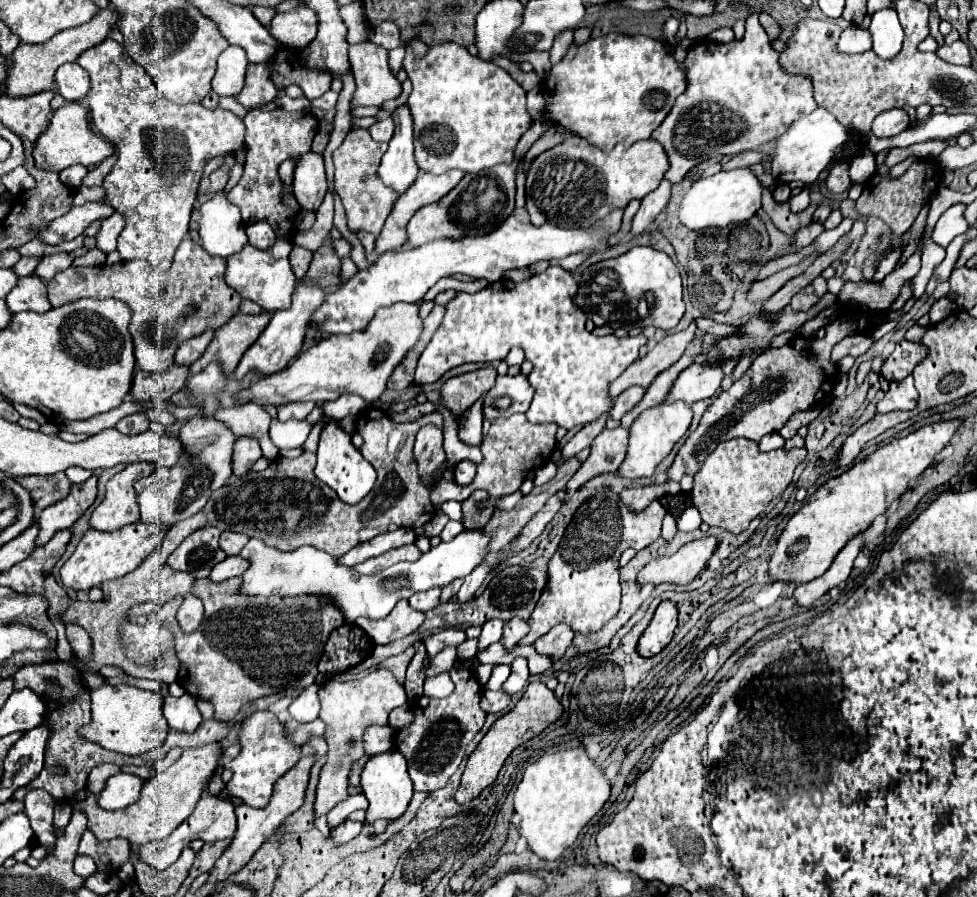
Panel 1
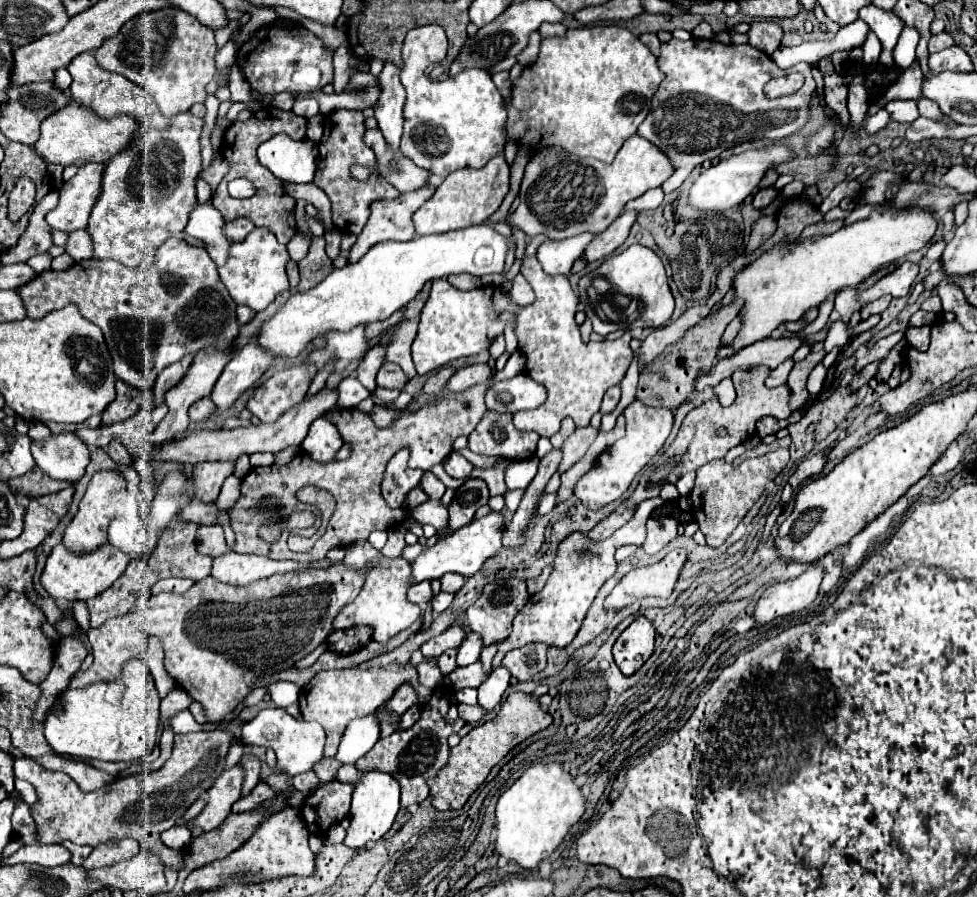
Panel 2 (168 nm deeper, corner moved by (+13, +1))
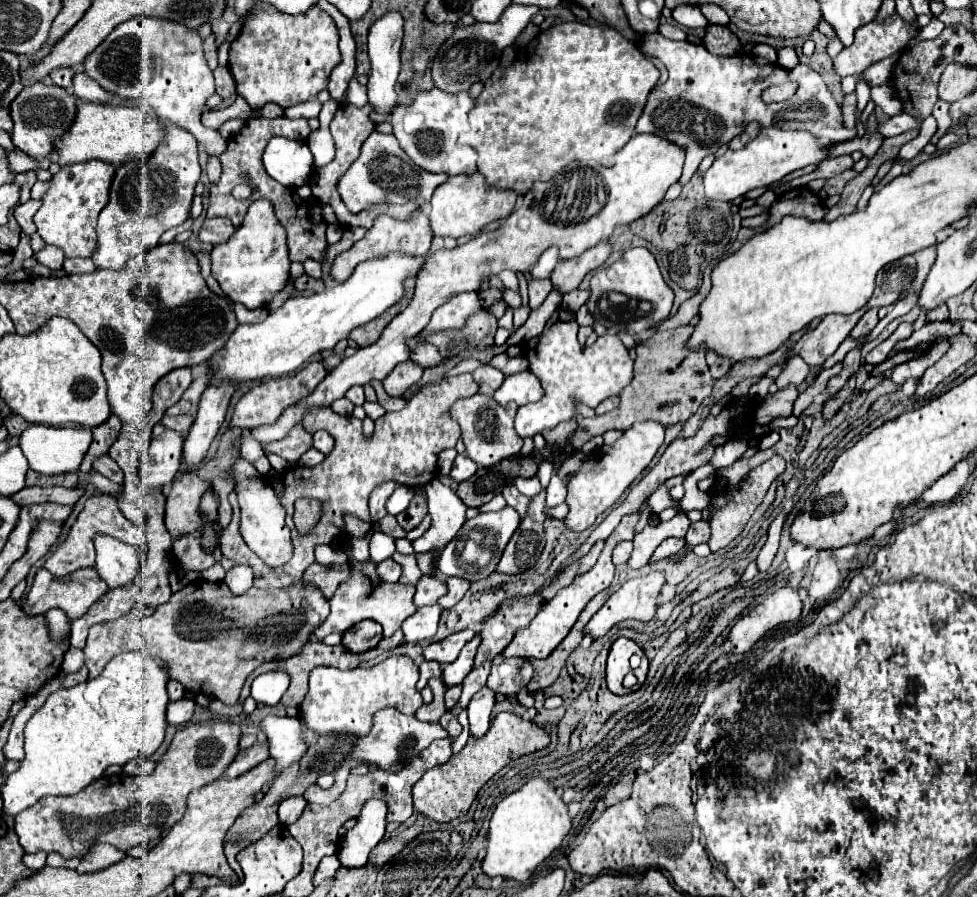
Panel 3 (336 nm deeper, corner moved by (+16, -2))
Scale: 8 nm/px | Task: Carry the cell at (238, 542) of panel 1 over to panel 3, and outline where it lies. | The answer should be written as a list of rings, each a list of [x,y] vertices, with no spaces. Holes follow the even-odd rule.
[[[200,532],[182,536],[172,544],[172,554],[182,570],[206,570],[216,564],[214,554],[204,552],[200,546]]]

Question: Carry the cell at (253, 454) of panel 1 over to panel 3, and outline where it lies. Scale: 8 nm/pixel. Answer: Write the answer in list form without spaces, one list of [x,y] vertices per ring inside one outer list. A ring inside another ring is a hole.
[[[194,472],[182,474],[172,482],[166,492],[166,516],[164,524],[172,540],[196,532],[202,526],[198,504],[202,494],[208,490],[208,482],[202,482]]]

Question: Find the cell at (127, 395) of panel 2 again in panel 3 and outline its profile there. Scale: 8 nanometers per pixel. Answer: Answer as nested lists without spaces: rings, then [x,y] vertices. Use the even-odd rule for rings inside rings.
[[[110,416],[104,424],[100,424],[100,428],[94,428],[94,430],[92,430],[94,440],[92,440],[92,444],[90,444],[90,448],[88,448],[88,452],[86,452],[84,460],[82,460],[82,464],[80,464],[80,468],[78,468],[80,474],[88,474],[88,472],[92,470],[92,462],[94,462],[96,458],[108,454],[110,446],[116,442],[116,438],[118,438],[118,434],[120,434],[120,432],[118,432],[120,428],[122,428],[120,420],[116,420],[116,416]]]

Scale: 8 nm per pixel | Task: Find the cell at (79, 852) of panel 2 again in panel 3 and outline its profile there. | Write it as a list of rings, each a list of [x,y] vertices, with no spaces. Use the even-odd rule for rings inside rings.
[[[48,854],[48,858],[46,858],[46,864],[48,866],[54,866],[54,868],[76,868],[76,864],[78,864],[80,860],[78,858],[74,858],[74,860],[64,860],[62,856],[56,856],[56,854]]]

